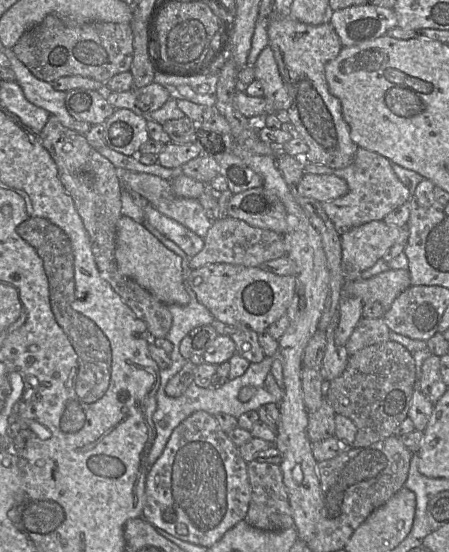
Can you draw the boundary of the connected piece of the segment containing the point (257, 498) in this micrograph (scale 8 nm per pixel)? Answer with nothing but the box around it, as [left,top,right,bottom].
[244,459,294,531]

